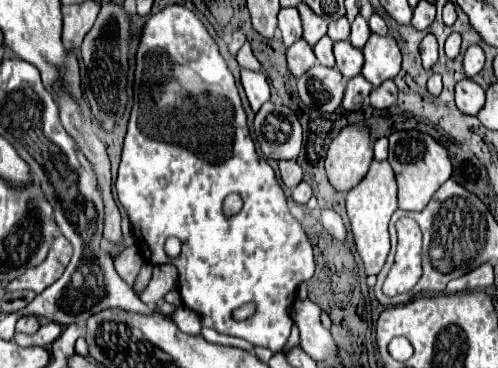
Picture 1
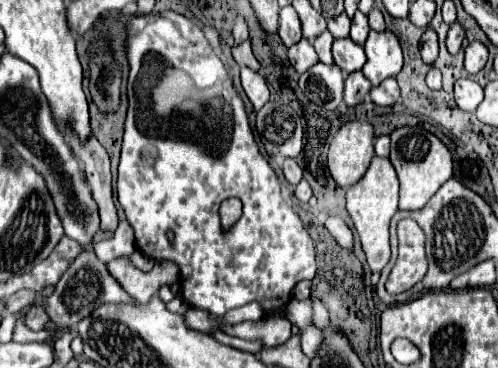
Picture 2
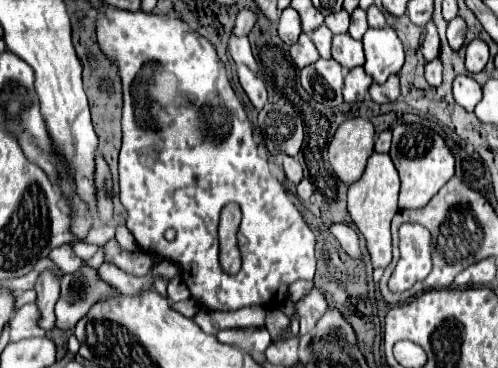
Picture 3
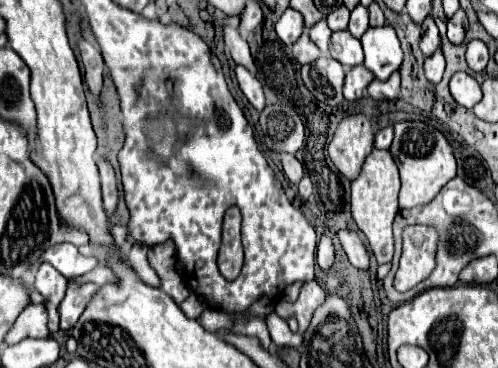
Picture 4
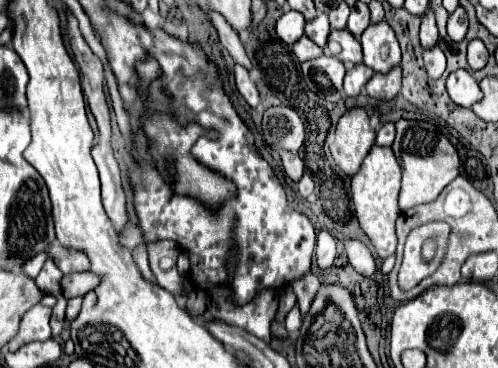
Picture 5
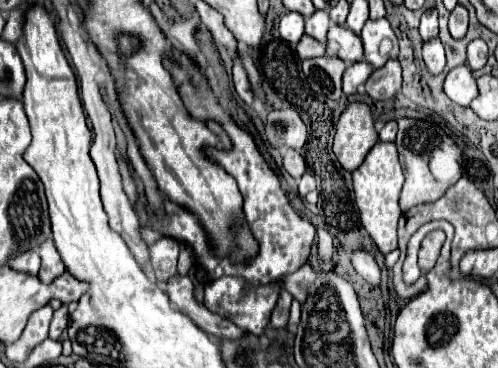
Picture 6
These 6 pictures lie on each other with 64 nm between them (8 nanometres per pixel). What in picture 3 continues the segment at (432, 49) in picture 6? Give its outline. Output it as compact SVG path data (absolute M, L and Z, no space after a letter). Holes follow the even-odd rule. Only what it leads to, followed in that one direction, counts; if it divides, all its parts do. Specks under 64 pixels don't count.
M440 58L426 64L426 80L430 86L438 86L442 82L442 64Z

